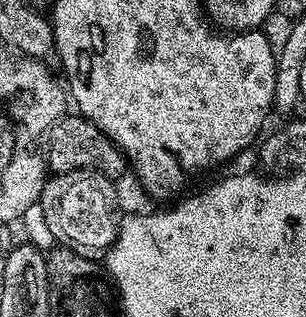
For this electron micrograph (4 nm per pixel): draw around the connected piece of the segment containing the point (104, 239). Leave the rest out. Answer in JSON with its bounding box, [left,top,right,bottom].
[38,171,122,253]

